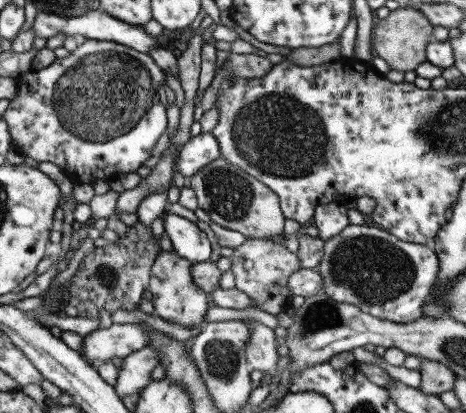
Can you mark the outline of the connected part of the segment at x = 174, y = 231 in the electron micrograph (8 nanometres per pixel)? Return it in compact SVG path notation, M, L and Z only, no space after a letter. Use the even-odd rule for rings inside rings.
M164 213L163 230L170 239L173 251L191 263L208 261L212 248L206 235L190 220Z

